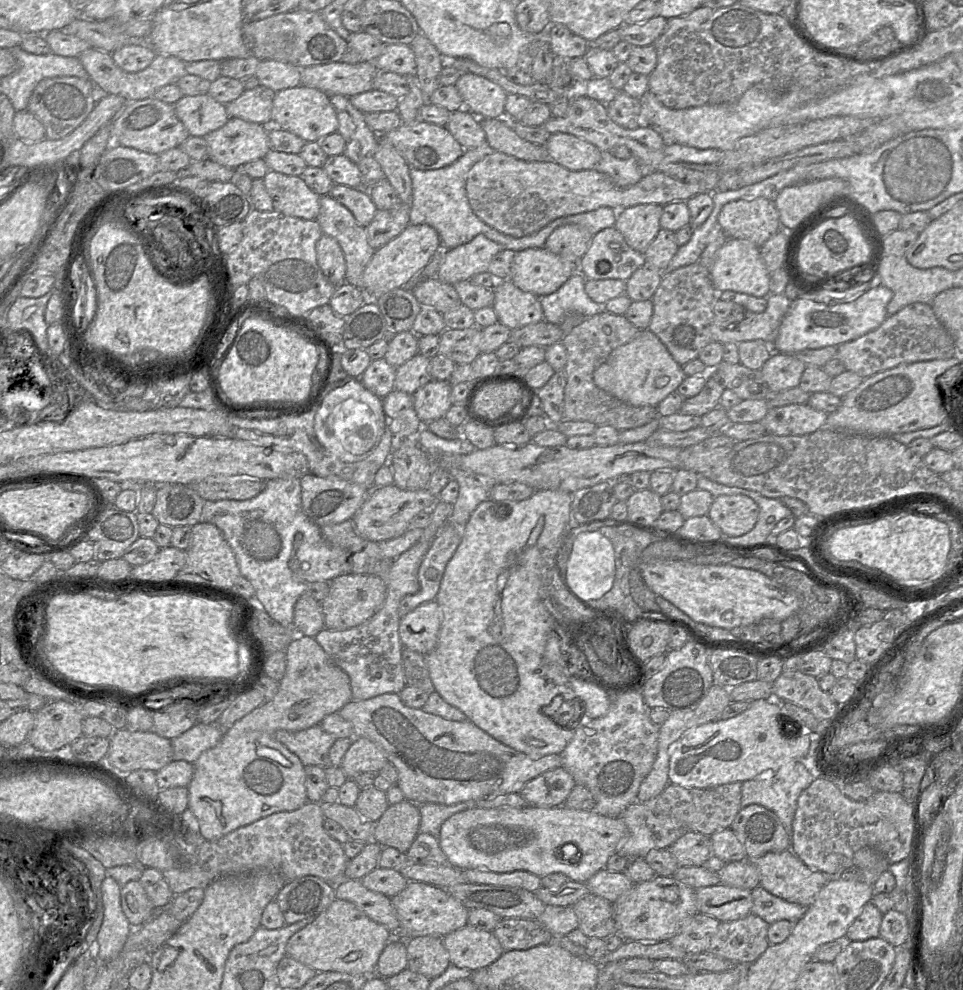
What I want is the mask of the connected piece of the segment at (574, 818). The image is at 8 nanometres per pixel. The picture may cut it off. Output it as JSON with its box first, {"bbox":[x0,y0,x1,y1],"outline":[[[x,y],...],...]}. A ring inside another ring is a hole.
{"bbox":[437,805,627,883],"outline":[[[528,805],[525,808],[472,807],[455,813],[442,824],[437,838],[447,863],[458,869],[487,869],[499,873],[521,870],[539,877],[562,873],[571,881],[586,883],[598,871],[605,869],[608,859],[616,853],[626,835],[627,827],[620,817],[606,817],[564,805],[551,808]]]}

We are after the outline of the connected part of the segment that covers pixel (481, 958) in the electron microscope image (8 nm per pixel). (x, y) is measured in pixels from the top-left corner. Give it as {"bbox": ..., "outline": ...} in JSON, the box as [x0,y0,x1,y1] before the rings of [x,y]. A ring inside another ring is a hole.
{"bbox":[443,925,504,971],"outline":[[[470,925],[447,934],[443,943],[449,952],[451,965],[472,971],[492,964],[504,953],[492,931]]]}

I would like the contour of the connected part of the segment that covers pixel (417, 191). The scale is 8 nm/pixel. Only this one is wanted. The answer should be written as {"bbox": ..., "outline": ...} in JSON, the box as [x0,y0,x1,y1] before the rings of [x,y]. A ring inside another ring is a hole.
{"bbox":[410,143,617,251],"outline":[[[488,143],[479,147],[466,149],[461,157],[452,164],[432,170],[420,170],[410,167],[412,181],[412,203],[410,210],[410,224],[428,224],[436,229],[439,234],[441,247],[453,249],[471,241],[478,234],[483,234],[490,240],[500,244],[505,249],[522,251],[528,248],[542,248],[547,238],[559,226],[566,224],[578,224],[586,227],[594,235],[597,232],[615,225],[617,210],[603,206],[596,210],[573,214],[557,218],[547,224],[538,232],[515,238],[499,232],[481,220],[472,210],[466,194],[466,178],[472,166],[480,161],[485,155],[494,150]]]}

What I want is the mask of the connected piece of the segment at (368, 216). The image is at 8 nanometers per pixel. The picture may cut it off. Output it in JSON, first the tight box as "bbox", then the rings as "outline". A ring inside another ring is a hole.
{"bbox":[329,184,376,227],"outline":[[[334,184],[329,195],[348,208],[356,221],[363,227],[367,227],[376,214],[376,205],[369,192],[363,188]]]}

